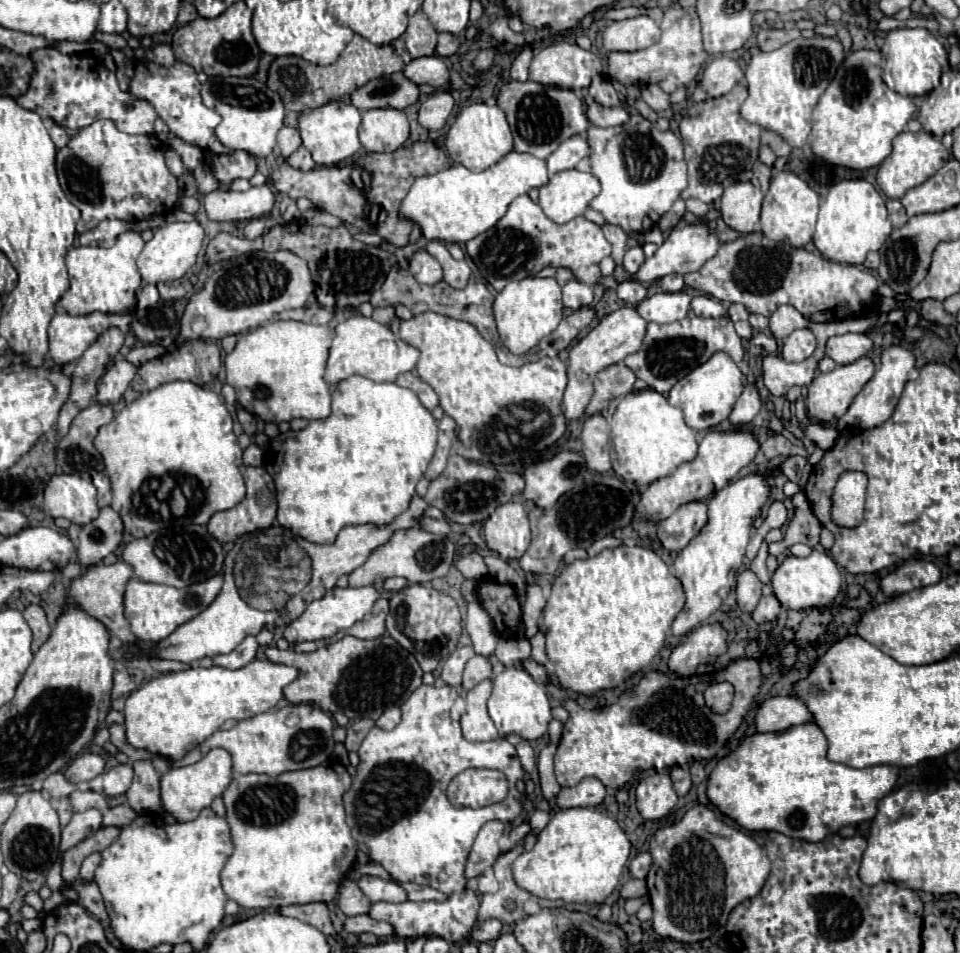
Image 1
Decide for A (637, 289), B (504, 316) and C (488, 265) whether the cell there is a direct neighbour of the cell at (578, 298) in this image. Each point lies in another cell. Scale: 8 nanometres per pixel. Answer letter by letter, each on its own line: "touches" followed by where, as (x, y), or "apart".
A: apart
B: touches (561, 299)
C: touches (584, 283)

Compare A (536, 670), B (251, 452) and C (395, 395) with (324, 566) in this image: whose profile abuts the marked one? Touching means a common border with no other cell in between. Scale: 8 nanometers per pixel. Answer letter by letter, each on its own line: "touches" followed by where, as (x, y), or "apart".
A: apart
B: apart
C: touches (357, 524)

